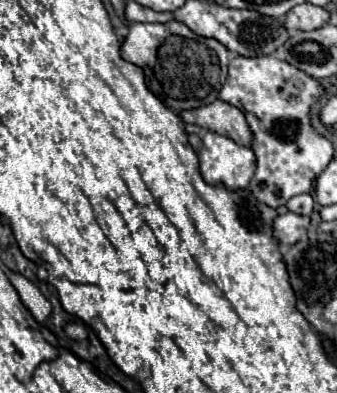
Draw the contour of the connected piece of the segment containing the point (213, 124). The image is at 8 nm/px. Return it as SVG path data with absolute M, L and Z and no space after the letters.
M221 99L213 101L211 105L179 111L179 115L185 123L195 123L199 127L221 133L221 135L237 141L239 145L247 145L247 147L251 145L251 131L245 123L243 113L237 107L233 107Z

